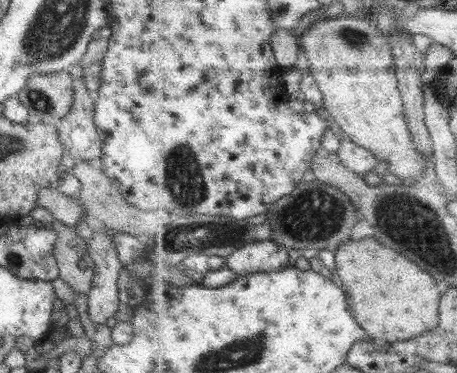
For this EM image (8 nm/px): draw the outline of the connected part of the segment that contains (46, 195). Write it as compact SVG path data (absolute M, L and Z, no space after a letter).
M40 189L37 192L37 205L49 211L53 220L57 219L67 227L74 227L85 214L76 198L63 195L57 189Z

